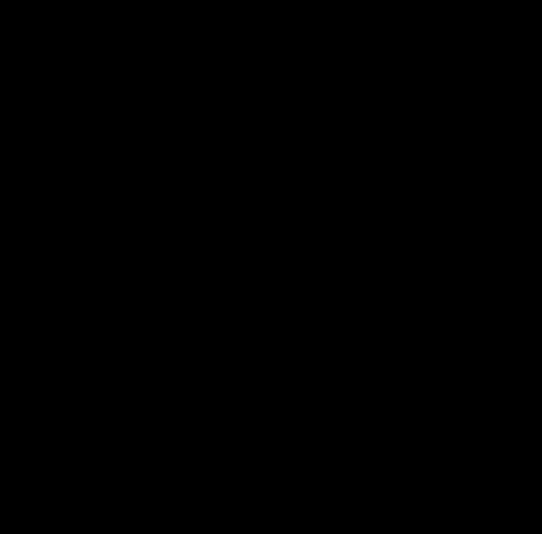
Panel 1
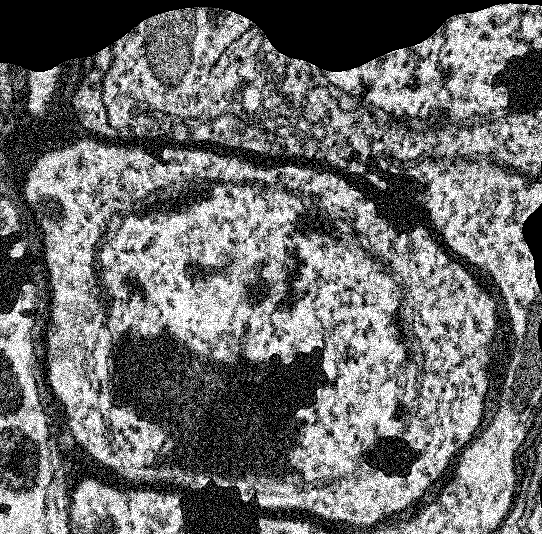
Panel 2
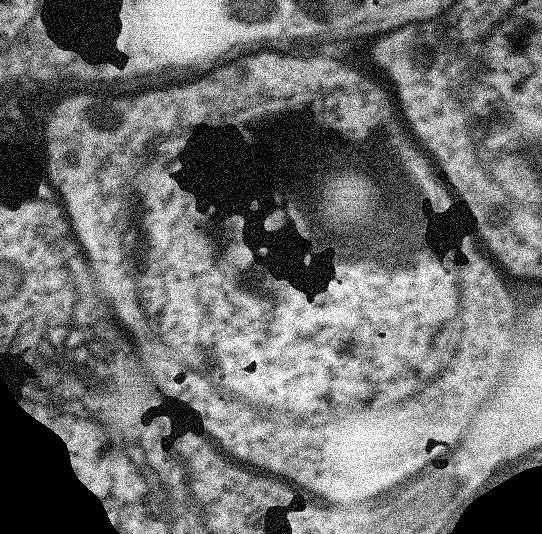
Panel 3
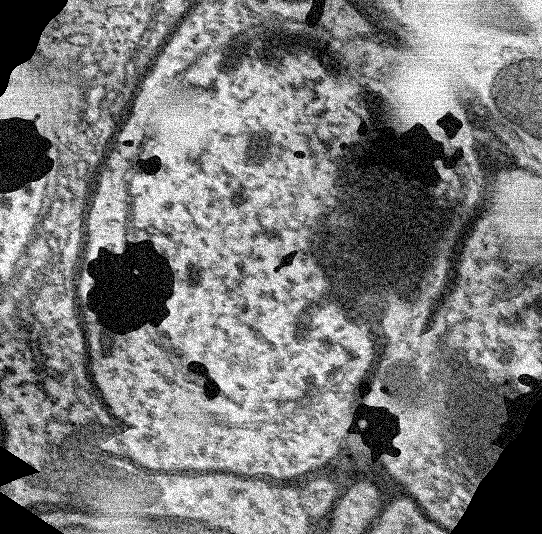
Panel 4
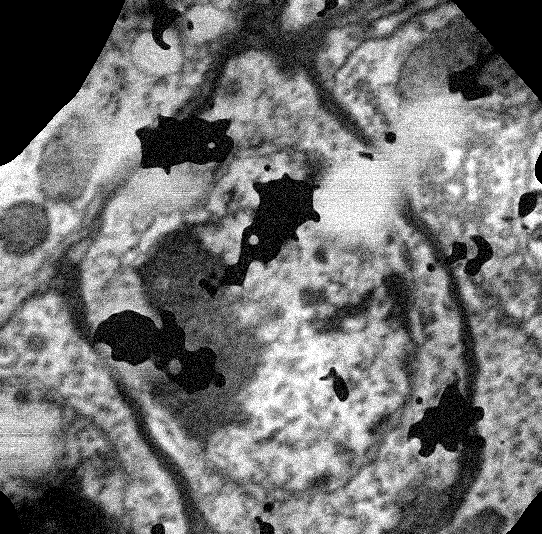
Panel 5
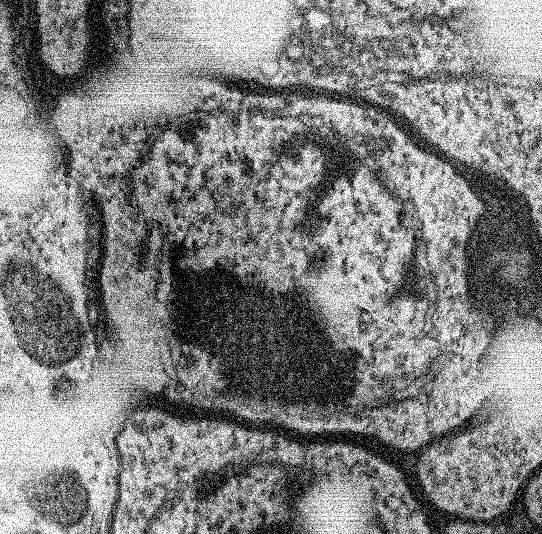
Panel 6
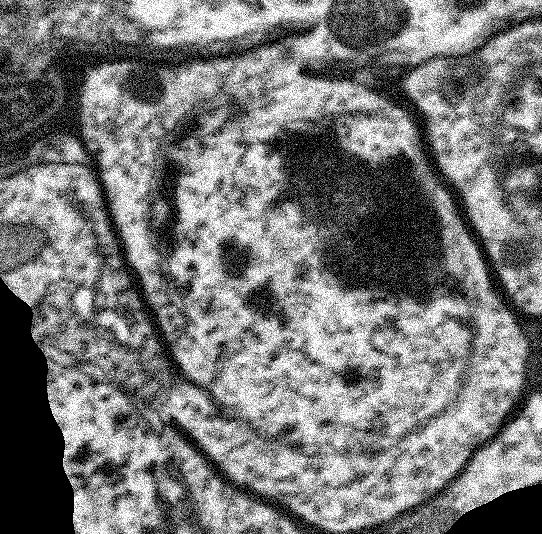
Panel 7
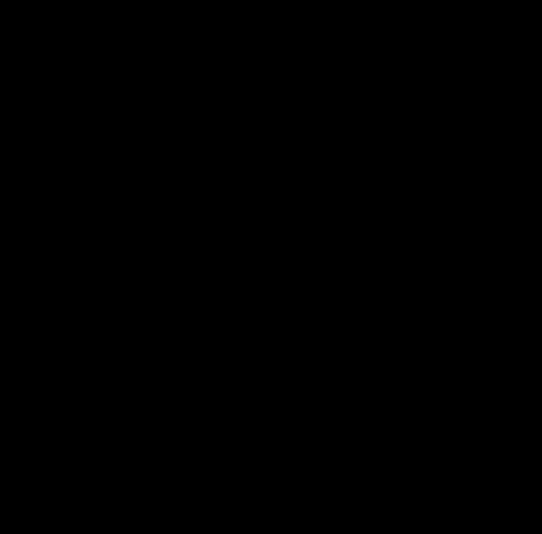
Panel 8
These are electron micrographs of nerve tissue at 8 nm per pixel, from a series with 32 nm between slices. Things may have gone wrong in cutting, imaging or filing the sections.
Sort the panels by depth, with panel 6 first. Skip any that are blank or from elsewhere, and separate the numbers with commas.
6, 5, 2, 3, 7, 4

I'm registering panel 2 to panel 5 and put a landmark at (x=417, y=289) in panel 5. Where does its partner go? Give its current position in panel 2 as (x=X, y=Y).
(x=324, y=209)

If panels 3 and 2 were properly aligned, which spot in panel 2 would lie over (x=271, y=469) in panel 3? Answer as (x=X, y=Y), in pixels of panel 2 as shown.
(x=439, y=243)

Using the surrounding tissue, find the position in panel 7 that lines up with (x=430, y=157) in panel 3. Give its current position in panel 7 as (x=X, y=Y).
(x=451, y=192)

